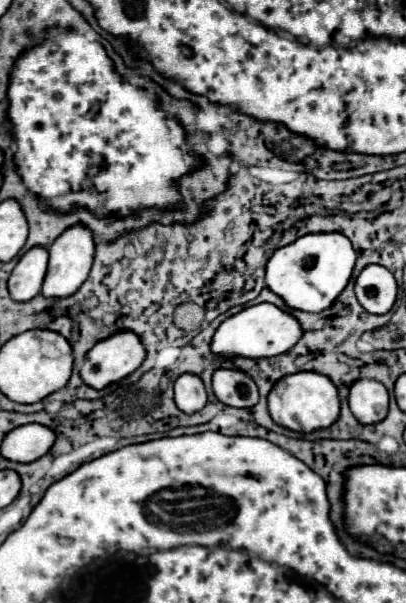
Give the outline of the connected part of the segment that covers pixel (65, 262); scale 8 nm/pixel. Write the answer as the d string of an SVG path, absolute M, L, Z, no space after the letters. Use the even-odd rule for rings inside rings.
M73 226L67 232L63 232L63 236L59 236L55 240L55 244L51 244L51 248L49 248L49 278L45 274L41 294L45 298L73 296L89 276L89 270L93 264L93 254L95 254L93 234L85 226Z

